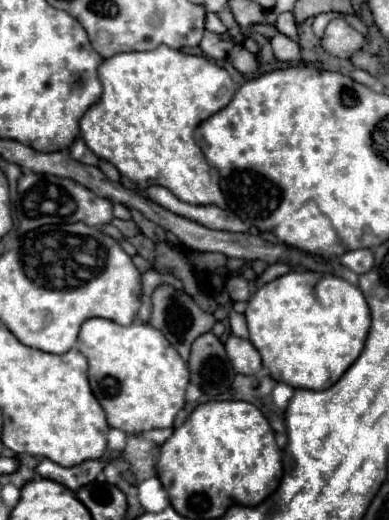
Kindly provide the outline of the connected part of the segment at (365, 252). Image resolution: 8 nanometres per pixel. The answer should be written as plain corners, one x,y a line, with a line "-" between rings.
363,248
363,250
351,250
347,254
343,254
339,258
339,262
353,270
355,274
361,274
361,272
367,272
369,268
373,268
373,250
369,248

